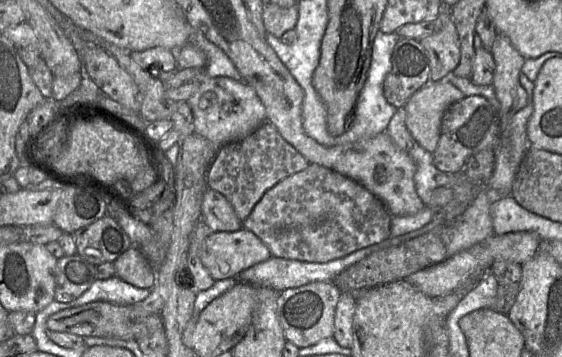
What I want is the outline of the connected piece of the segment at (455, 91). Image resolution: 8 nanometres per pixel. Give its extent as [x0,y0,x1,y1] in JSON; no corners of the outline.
[405,81,465,153]

